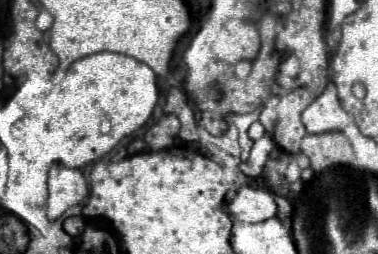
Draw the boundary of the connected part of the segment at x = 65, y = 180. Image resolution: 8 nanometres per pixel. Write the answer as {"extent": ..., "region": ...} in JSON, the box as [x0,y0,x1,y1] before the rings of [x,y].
{"extent":[46,163,88,219],"region":[[[54,163],[48,175],[48,201],[46,211],[50,219],[58,219],[70,207],[82,203],[88,196],[88,183],[80,169]]]}

